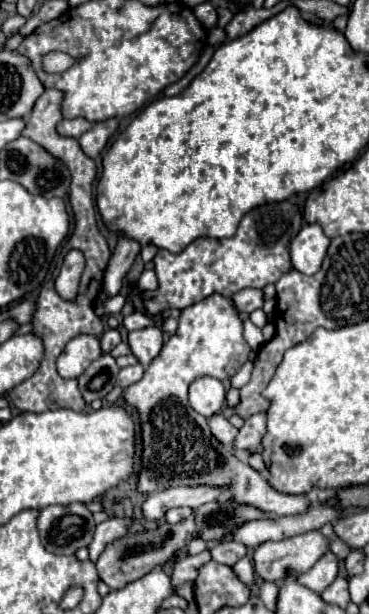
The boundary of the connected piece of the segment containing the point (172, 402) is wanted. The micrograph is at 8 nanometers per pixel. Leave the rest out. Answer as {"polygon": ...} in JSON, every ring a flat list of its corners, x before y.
{"polygon":[[211,295,195,305,181,309,177,333,163,345,161,353,145,369,141,381,129,385,123,391,125,403,137,409,141,423,141,471,137,479,137,489,141,493,165,491,169,487,221,487,231,491,233,501,239,505,251,505,265,515,297,515,309,505,305,495,285,495,275,491,259,471,255,471,247,461,239,459,231,449,215,439,209,431,207,419,193,411,187,401,189,385,203,377,225,379,233,377,241,365,249,359,251,347,243,339,241,319,229,299,223,295]]}

